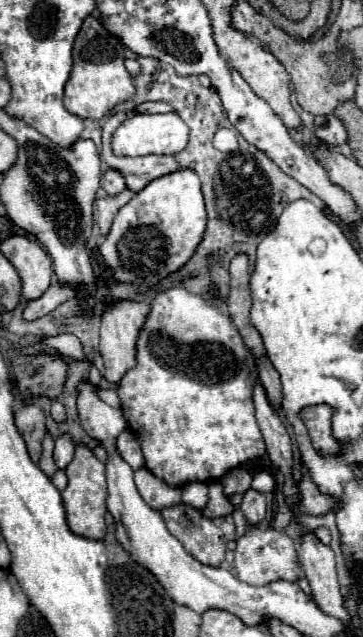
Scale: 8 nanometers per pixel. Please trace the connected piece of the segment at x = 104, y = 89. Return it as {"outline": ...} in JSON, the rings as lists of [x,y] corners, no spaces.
{"outline":[[[87,17],[73,43],[73,69],[65,85],[65,109],[81,119],[101,119],[115,105],[129,101],[135,95],[133,79],[125,65],[125,45],[109,33],[95,17]]]}

